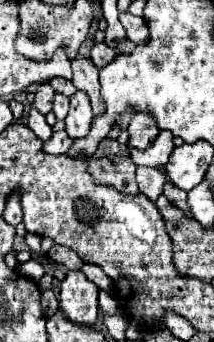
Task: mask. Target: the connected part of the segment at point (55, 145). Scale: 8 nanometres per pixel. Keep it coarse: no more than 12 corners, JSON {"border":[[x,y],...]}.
{"border":[[63,131],[45,141],[43,151],[63,155],[75,141]]}

